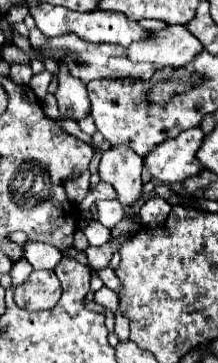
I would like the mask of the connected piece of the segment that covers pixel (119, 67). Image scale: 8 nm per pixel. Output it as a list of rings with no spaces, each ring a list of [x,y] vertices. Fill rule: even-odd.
[[[168,25],[162,31],[148,31],[144,39],[132,43],[130,47],[120,47],[120,45],[110,45],[110,43],[88,43],[76,35],[56,37],[56,39],[48,41],[38,29],[30,29],[28,39],[32,45],[48,45],[48,49],[68,49],[70,53],[76,53],[82,65],[76,65],[70,59],[66,63],[70,67],[70,73],[74,77],[82,79],[84,83],[88,83],[92,79],[124,79],[124,77],[148,81],[148,79],[152,79],[152,75],[158,69],[164,69],[164,67],[182,69],[182,67],[190,65],[194,61],[194,57],[202,51],[200,41],[196,41],[196,37],[192,37],[192,33],[188,33],[186,25]]]

